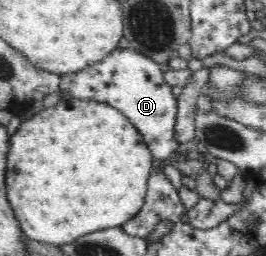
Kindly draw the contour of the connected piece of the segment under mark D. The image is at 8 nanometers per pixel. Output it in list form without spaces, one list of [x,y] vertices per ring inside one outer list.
[[[116,47],[103,59],[75,73],[60,76],[61,100],[95,100],[117,108],[143,136],[152,157],[160,164],[179,153],[180,143],[175,137],[177,101],[161,71],[161,64],[130,48]]]

